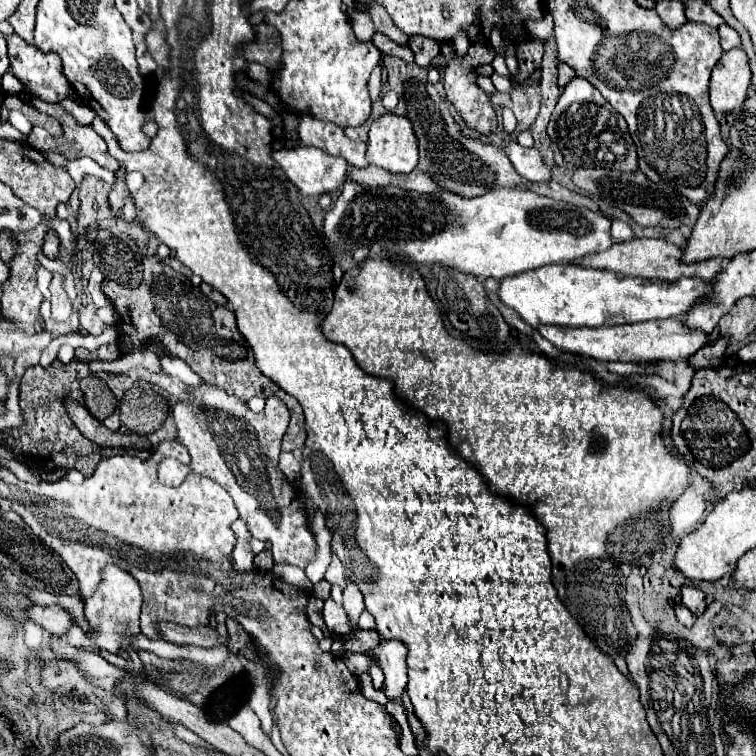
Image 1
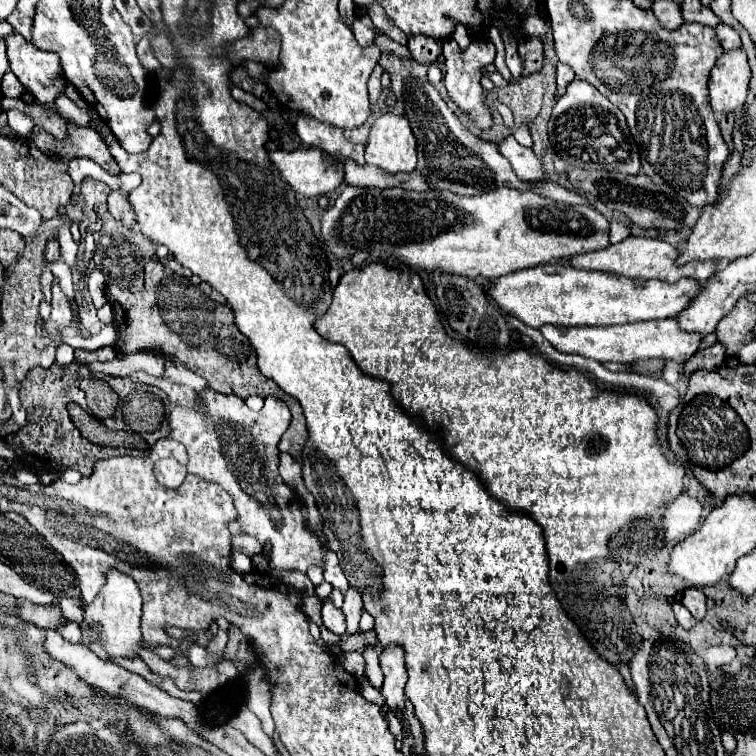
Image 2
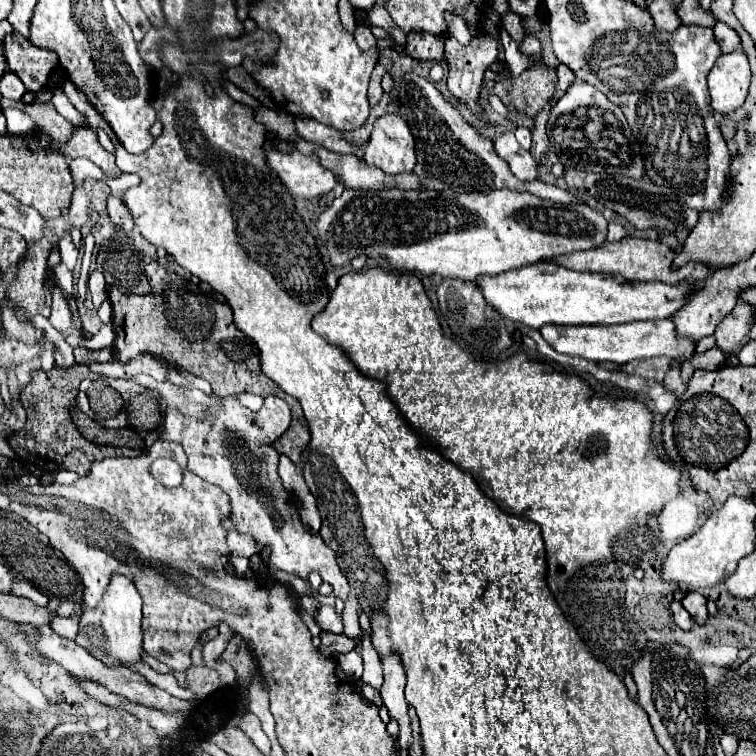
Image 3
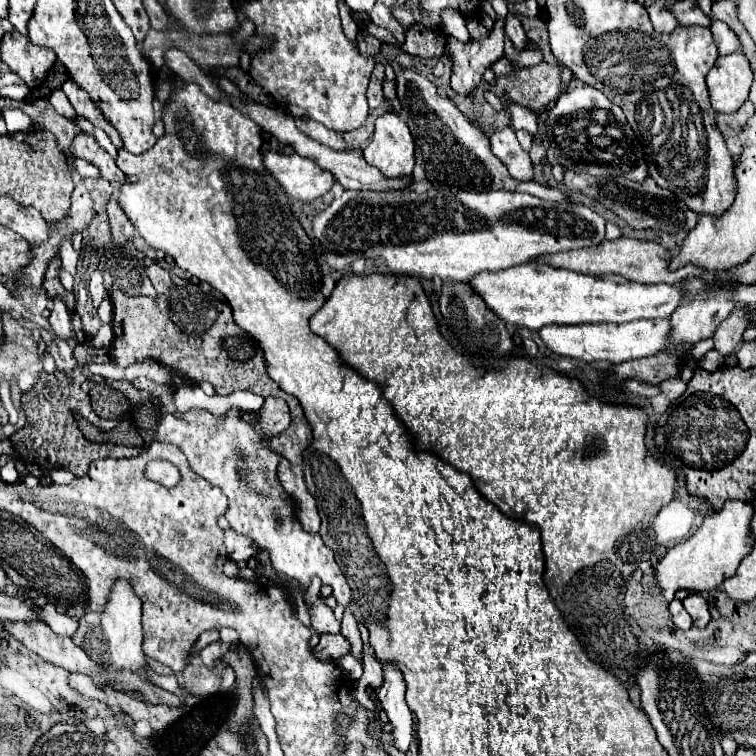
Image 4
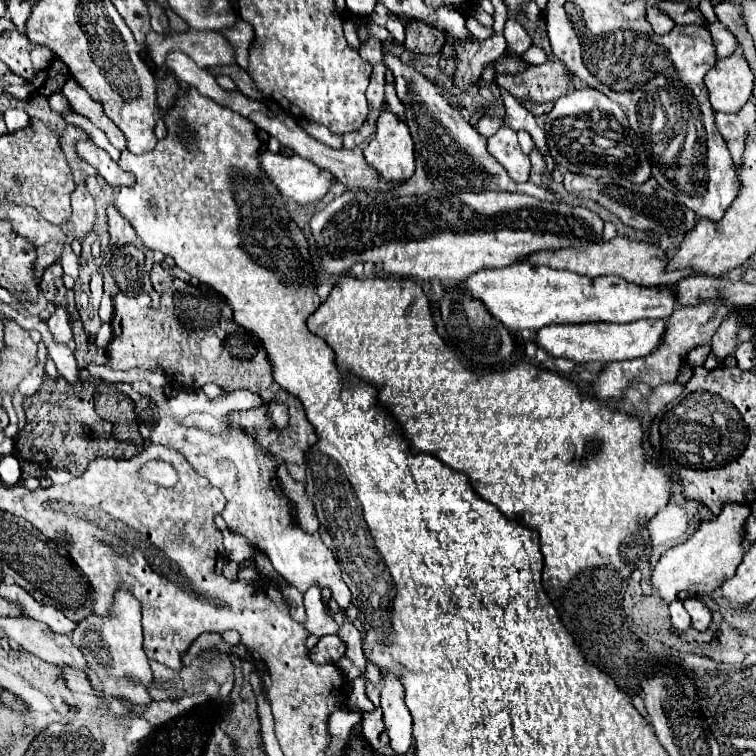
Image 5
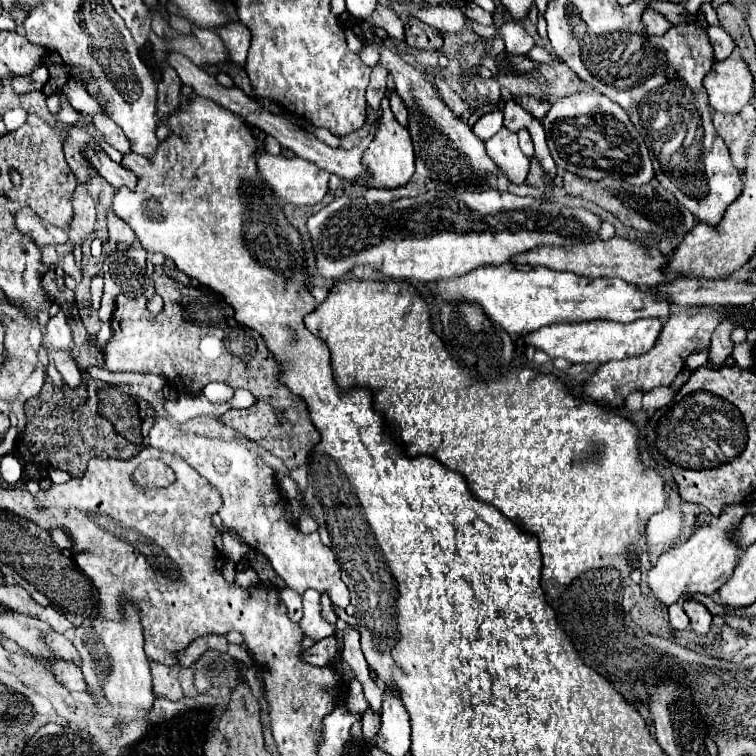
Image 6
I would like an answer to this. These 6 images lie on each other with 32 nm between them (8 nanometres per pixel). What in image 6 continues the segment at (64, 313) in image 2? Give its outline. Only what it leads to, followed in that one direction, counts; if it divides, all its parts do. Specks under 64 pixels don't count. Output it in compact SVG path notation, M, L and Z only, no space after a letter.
M62 310L48 320L48 334L46 334L44 342L54 344L56 348L68 348L68 344L72 344L72 330L70 330L66 314Z

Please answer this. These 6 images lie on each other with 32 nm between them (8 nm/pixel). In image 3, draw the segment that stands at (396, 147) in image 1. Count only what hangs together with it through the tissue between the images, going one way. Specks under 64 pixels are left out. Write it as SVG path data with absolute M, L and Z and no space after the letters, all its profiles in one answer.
M384 114L374 122L364 160L388 174L412 172L416 164L414 136L398 114Z

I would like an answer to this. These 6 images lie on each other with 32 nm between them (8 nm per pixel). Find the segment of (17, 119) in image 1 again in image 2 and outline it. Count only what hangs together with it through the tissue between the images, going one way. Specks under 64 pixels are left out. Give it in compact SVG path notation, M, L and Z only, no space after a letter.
M8 110L8 126L22 136L26 136L26 134L30 136L30 132L34 128L34 122L26 114L22 114L20 110Z

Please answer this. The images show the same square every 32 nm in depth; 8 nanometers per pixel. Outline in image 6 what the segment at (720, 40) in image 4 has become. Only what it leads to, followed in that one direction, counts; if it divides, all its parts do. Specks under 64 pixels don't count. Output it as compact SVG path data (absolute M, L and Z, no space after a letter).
M708 26L708 36L712 40L716 60L724 60L734 52L736 44L734 44L732 36L728 36L728 32L724 32L722 26Z

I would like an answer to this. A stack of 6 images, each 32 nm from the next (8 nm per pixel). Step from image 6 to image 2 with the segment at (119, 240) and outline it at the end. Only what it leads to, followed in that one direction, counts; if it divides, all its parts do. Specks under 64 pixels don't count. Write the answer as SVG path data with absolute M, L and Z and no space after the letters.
M112 190L110 194L108 194L108 210L110 210L110 214L116 218L116 220L120 220L124 226L132 226L132 224L136 224L136 214L134 214L134 210L132 210L132 206L130 206L130 202L128 202L128 194L126 192L122 192L122 190Z

